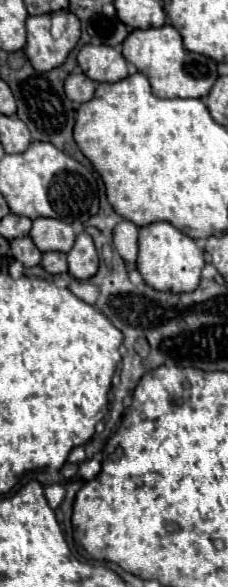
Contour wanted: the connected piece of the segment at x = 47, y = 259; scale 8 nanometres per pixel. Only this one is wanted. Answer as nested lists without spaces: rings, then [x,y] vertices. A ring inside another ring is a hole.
[[[48,251],[48,253],[42,253],[42,267],[44,267],[50,275],[64,273],[64,271],[68,269],[68,263],[66,263],[66,253],[58,253],[58,251]]]

